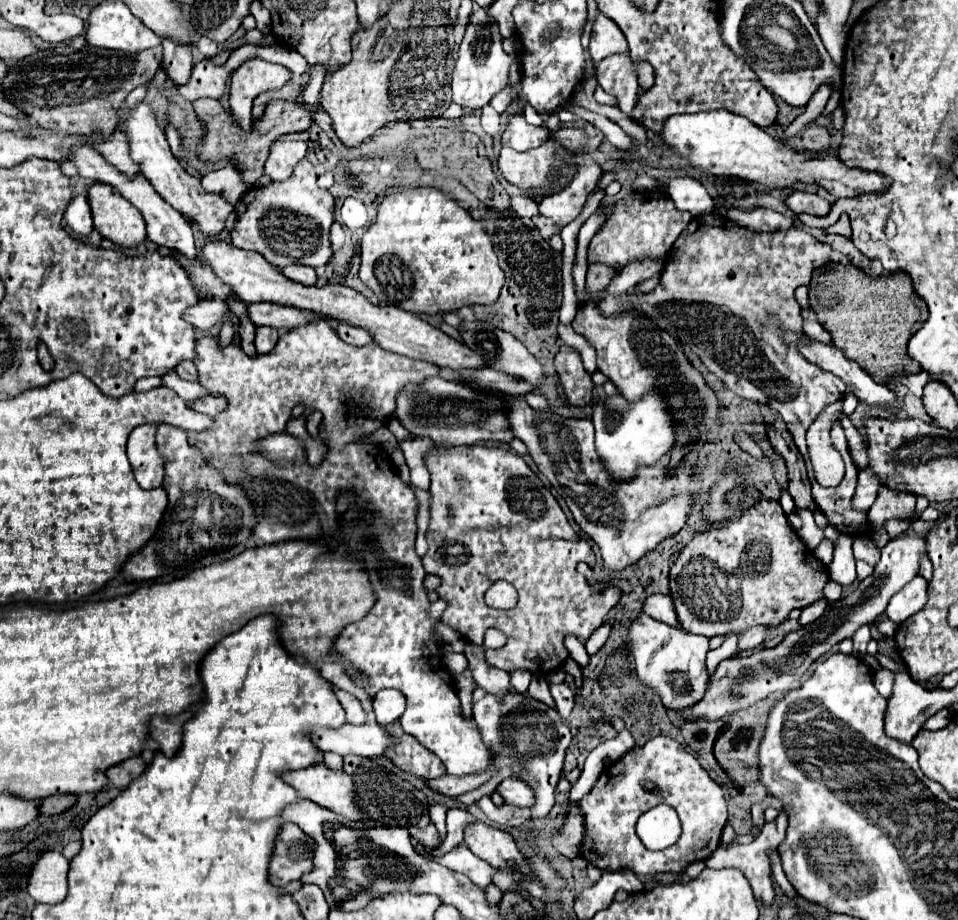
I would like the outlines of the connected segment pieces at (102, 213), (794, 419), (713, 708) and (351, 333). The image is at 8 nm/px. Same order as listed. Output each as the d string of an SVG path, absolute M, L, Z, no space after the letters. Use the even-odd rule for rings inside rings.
M93 182L87 190L95 230L111 242L131 248L145 240L143 216L137 208L117 192L117 188Z
M703 214L691 220L691 224L681 232L679 240L675 242L675 248L671 248L671 254L667 256L667 264L661 274L661 284L649 292L649 294L621 294L621 296L607 296L601 304L599 310L603 314L617 314L621 310L639 310L647 314L649 318L657 320L657 324L675 336L675 340L683 346L689 346L701 360L703 364L719 378L723 384L733 390L735 394L755 400L759 404L767 404L773 410L781 414L781 418L787 424L787 430L793 436L793 442L801 456L805 458L807 464L807 474L811 480L813 488L813 500L819 506L819 510L827 516L829 524L833 524L841 534L847 536L865 536L871 538L873 528L869 524L869 518L865 512L857 512L851 508L851 498L855 494L857 486L857 466L849 454L847 448L847 438L843 432L841 422L835 422L831 426L831 442L839 450L839 454L845 460L845 478L835 486L835 488L823 488L813 476L813 466L809 460L809 452L805 446L805 432L809 430L811 422L833 402L843 398L847 386L843 380L837 376L831 376L829 372L819 372L815 364L807 364L795 348L783 344L777 324L785 328L795 328L801 332L801 308L795 302L795 288L801 284L809 284L811 274L815 268L823 266L829 262L831 246L815 240L811 234L803 232L801 228L787 228L787 230L775 230L775 232L753 232L751 230L751 240L749 240L749 230L735 224L733 220L719 216L719 214ZM769 312L775 314L775 318L769 318Z
M907 534L903 538L889 540L885 544L885 548L881 548L881 560L875 566L875 572L869 578L861 580L859 588L853 594L849 594L837 602L829 602L825 614L819 620L815 620L813 624L809 624L797 632L791 632L779 646L755 650L749 656L737 656L731 660L723 660L717 666L717 672L713 674L713 678L709 680L705 698L695 708L679 710L677 714L685 722L697 720L697 718L719 720L723 714L733 714L737 710L749 708L751 704L767 698L769 694L787 692L789 684L793 680L801 678L803 672L807 672L809 666L817 658L825 656L841 640L853 638L853 634L861 626L871 624L879 614L883 614L891 596L897 594L909 580L913 580L919 574L919 564L925 554L927 554L925 536Z
M343 322L333 324L333 330L337 332L339 338L343 338L343 342L347 342L347 344L351 344L351 346L363 346L363 344L373 342L371 334L367 334L365 330L359 330L359 328L355 328L355 326L347 326L347 324L343 324Z

